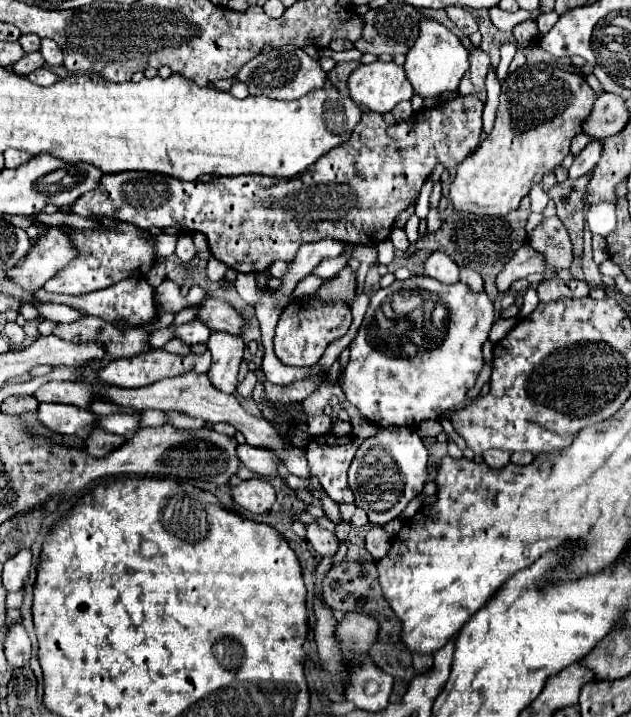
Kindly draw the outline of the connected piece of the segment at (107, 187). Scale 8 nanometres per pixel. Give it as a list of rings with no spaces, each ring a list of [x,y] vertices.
[[[475,95],[457,97],[455,101],[439,103],[443,107],[421,109],[413,113],[413,119],[387,125],[383,115],[373,111],[365,113],[355,127],[349,141],[333,151],[325,153],[309,171],[295,175],[293,179],[277,179],[267,175],[239,175],[239,177],[215,177],[209,183],[181,181],[177,177],[123,171],[117,175],[103,175],[97,189],[81,195],[71,207],[81,217],[111,217],[127,221],[139,229],[167,229],[175,227],[179,233],[203,233],[209,241],[209,249],[215,259],[223,261],[229,269],[241,273],[261,273],[271,267],[273,261],[293,261],[299,247],[325,237],[349,243],[349,245],[377,245],[391,233],[397,215],[417,199],[423,181],[443,161],[447,169],[457,167],[481,139],[481,113],[483,103]]]

